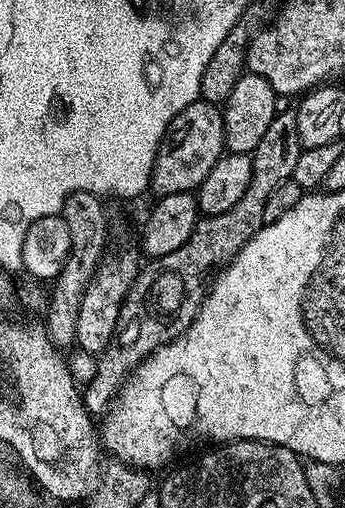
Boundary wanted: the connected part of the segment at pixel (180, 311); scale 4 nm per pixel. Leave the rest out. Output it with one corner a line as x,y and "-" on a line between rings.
280,112
269,123
269,131
265,131
265,139
257,143
251,157
253,163
253,179
245,189
237,207
229,207
221,215
212,217
200,216
195,224
193,235
177,247
177,251
169,251
169,255
152,257
140,268
135,277
129,295
123,300
123,306
117,319
115,338
107,345
104,353
98,354
97,375
82,390
83,405
91,415
103,415
109,406
118,398
124,381
146,357
155,350
176,341
193,323
209,292
213,278
227,265
263,229
265,219
265,202
281,183
291,180
297,167
297,159
304,148
299,144
299,132
295,126
295,114

